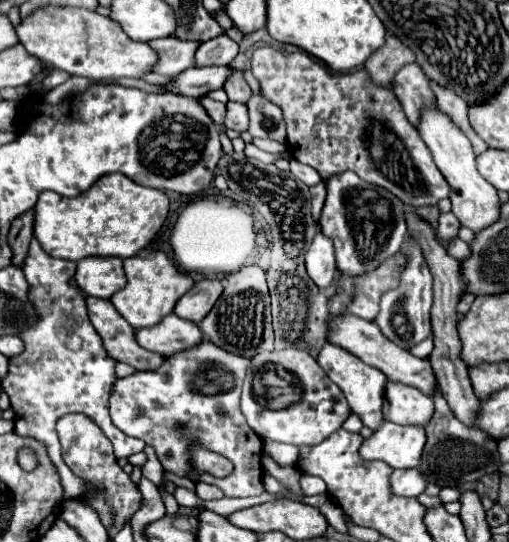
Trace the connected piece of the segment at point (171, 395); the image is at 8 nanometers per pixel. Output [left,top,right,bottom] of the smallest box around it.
[110,339,262,497]

